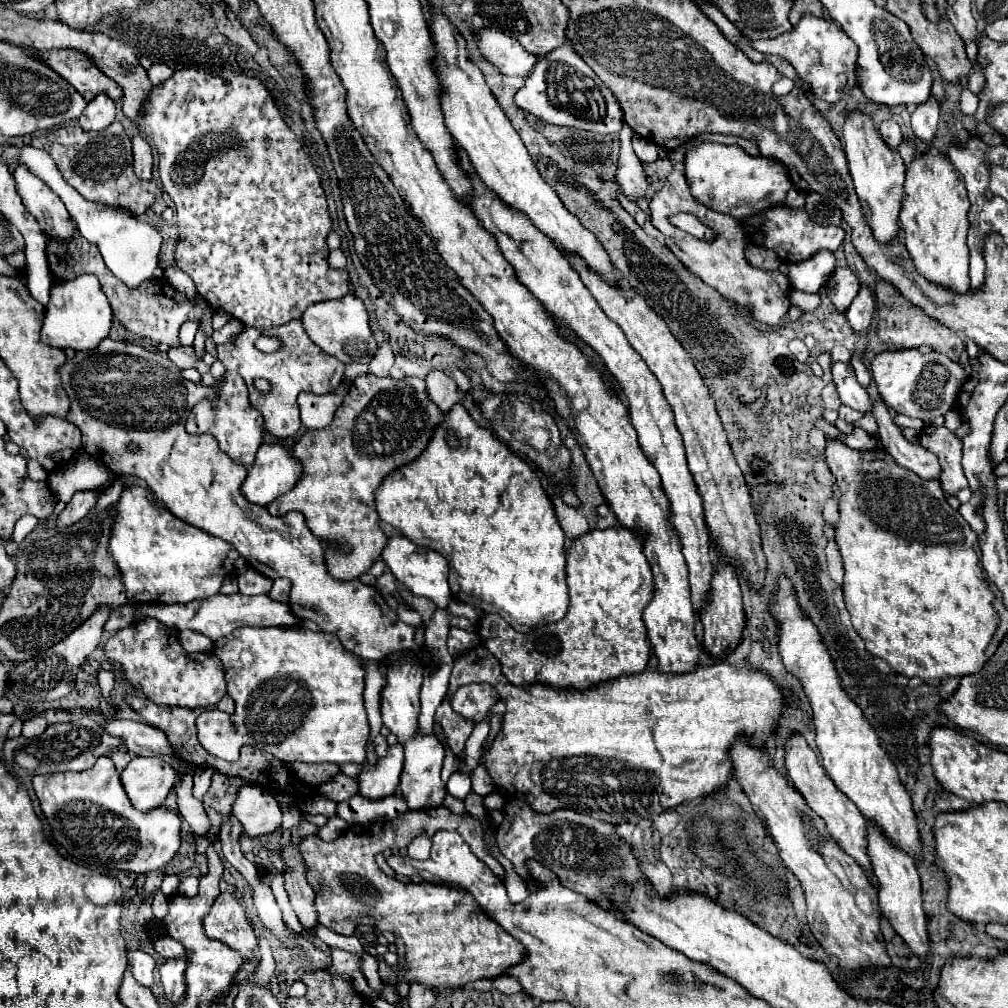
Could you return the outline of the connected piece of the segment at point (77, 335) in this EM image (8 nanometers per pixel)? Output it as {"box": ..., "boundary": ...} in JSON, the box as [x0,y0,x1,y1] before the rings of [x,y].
{"box":[41,274,111,350],"boundary":[[[83,274],[77,280],[55,282],[51,288],[51,302],[45,312],[45,322],[41,328],[43,344],[55,348],[73,348],[73,350],[93,350],[101,340],[109,336],[111,330],[111,306],[107,296],[101,290],[99,280],[93,274]]]}

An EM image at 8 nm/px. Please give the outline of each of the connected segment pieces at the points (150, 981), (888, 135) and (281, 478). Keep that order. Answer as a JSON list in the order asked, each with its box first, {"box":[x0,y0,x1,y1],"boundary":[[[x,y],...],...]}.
[{"box":[129,952,155,988],"boundary":[[[129,952],[131,960],[131,970],[133,978],[143,986],[143,988],[153,988],[155,986],[155,960],[153,956],[145,952]]]},{"box":[879,120,903,148],"boundary":[[[885,120],[885,122],[881,122],[879,132],[881,132],[881,138],[885,140],[885,144],[891,146],[891,148],[897,148],[899,142],[903,140],[901,130],[899,130],[899,124],[893,122],[893,120]]]},{"box":[241,444,303,506],"boundary":[[[263,444],[241,490],[249,502],[267,506],[289,492],[301,474],[303,466],[293,458],[291,450],[281,444]]]}]

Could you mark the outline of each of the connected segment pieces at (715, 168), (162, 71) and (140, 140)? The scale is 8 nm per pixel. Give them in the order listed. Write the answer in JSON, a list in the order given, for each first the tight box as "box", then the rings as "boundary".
[{"box":[685,142,793,220],"boundary":[[[699,142],[685,148],[685,178],[691,194],[715,212],[745,220],[771,206],[783,204],[789,188],[793,186],[787,168],[773,158],[749,156],[737,144],[725,146],[717,142]]]},{"box":[147,64,173,86],"boundary":[[[153,64],[153,66],[147,70],[147,76],[149,76],[149,80],[151,80],[155,86],[161,84],[161,82],[165,82],[171,74],[173,74],[173,68],[169,68],[169,66],[165,66],[165,64]]]},{"box":[133,136,153,180],"boundary":[[[133,136],[133,168],[139,178],[151,180],[151,166],[153,166],[153,152],[149,142],[143,136]]]}]

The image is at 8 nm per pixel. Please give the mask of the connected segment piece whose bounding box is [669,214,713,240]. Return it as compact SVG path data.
M675 214L675 216L671 216L669 220L671 220L671 224L675 224L677 228L689 232L691 236L705 238L705 240L711 240L711 238L713 238L713 232L711 232L705 224L701 224L695 216L691 216L691 214Z

